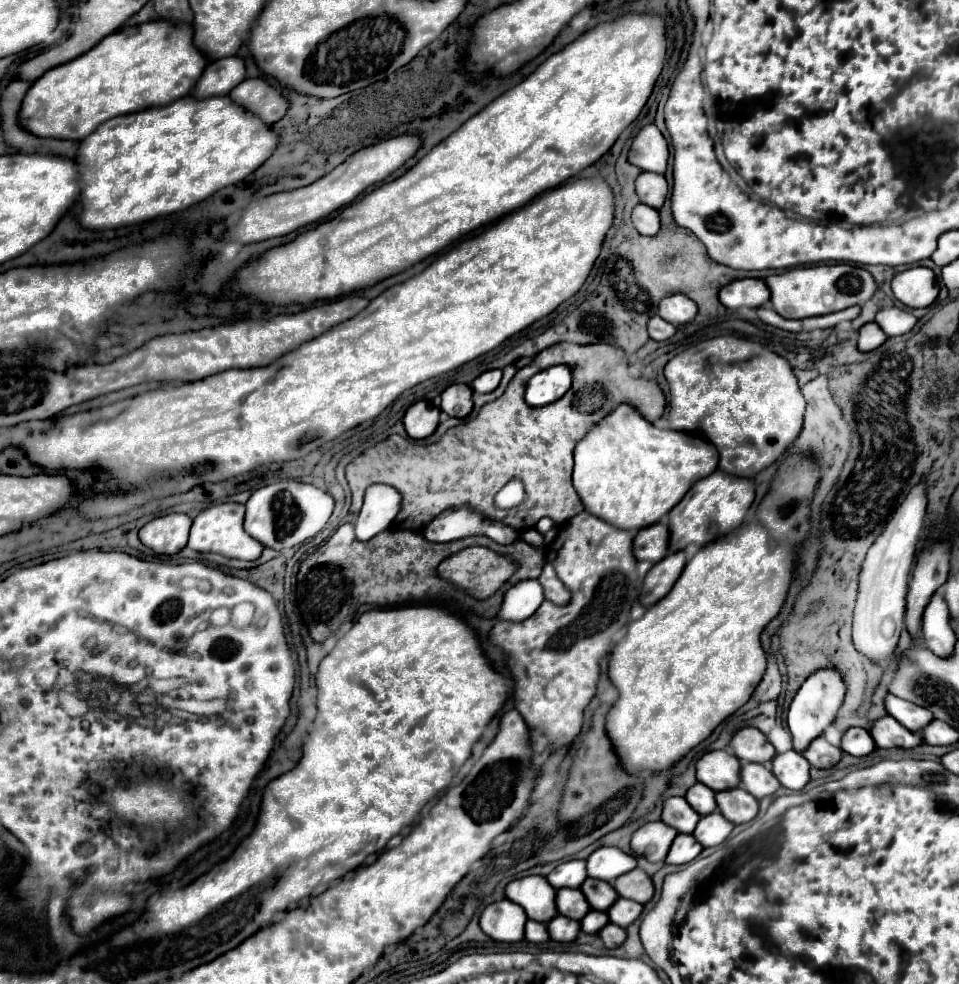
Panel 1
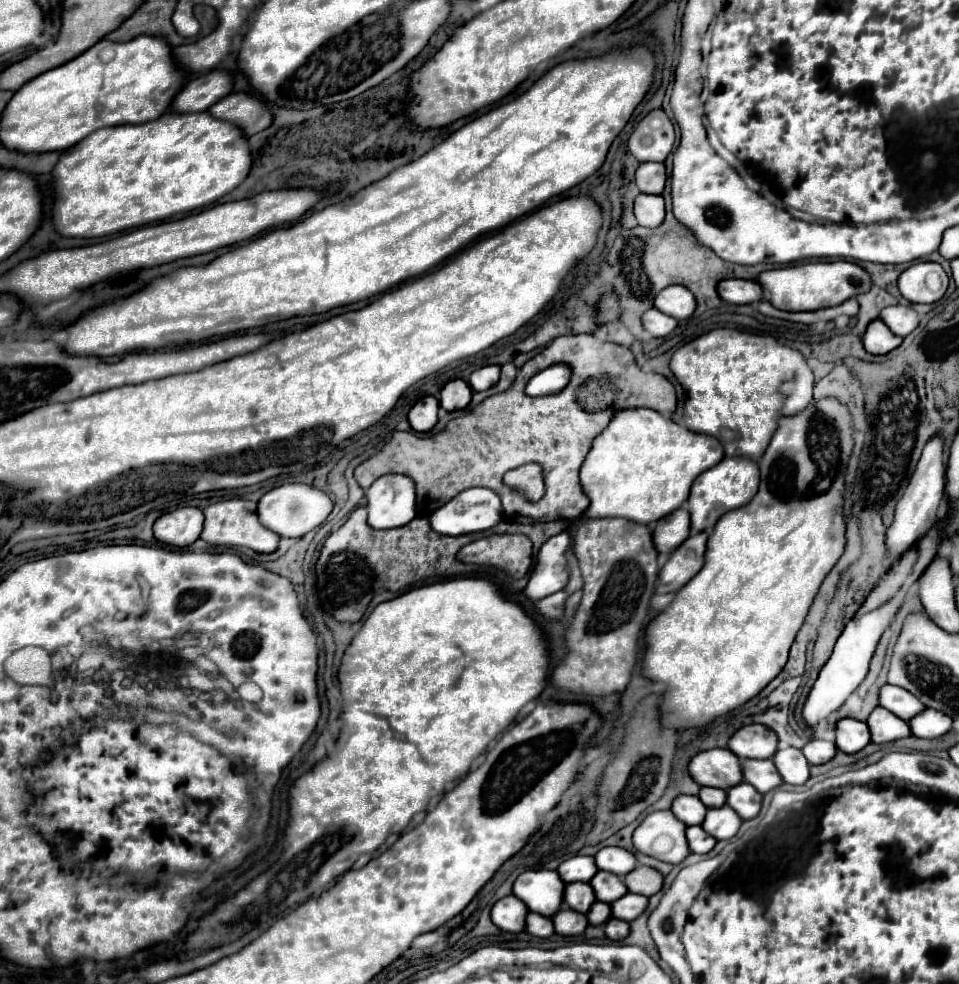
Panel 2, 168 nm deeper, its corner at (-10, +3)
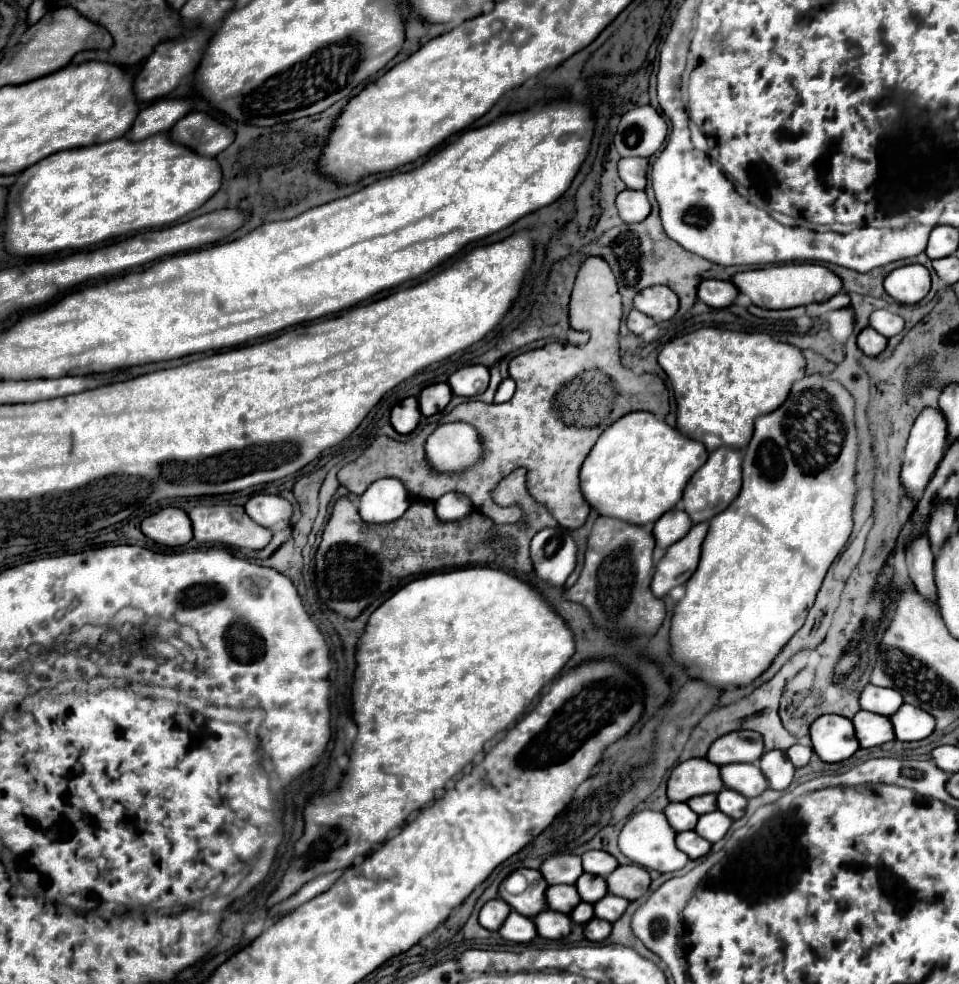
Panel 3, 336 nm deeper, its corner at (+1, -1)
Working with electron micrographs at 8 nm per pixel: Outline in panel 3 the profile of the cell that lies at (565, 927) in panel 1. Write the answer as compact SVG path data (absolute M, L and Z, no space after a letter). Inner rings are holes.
M545 909L543 913L539 913L539 917L533 919L537 933L545 939L563 939L571 933L573 921L569 915L565 913L555 913L551 909Z

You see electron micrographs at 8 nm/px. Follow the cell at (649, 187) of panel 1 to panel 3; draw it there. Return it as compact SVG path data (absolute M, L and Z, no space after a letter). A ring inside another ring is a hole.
M627 157L619 161L619 177L627 185L627 189L643 191L647 185L647 159Z

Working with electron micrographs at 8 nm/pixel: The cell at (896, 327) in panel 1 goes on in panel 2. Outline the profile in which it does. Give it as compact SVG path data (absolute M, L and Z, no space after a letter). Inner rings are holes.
M894 305L894 307L884 307L880 313L880 319L900 337L910 335L918 323L920 323L920 315L904 305Z

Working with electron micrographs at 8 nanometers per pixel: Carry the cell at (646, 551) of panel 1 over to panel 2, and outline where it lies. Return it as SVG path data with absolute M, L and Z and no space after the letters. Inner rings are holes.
M676 509L654 525L654 545L660 553L672 553L690 535L690 513Z

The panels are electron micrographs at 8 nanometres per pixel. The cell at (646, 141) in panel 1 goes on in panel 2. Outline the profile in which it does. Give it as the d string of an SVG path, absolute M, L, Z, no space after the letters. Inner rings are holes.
M662 109L650 111L628 139L628 149L638 161L664 161L674 147L674 127Z

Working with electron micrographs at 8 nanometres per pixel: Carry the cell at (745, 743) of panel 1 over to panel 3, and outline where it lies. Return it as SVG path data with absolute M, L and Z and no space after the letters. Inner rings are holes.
M735 731L719 737L709 753L707 759L715 765L727 763L752 763L763 755L763 737L755 731Z

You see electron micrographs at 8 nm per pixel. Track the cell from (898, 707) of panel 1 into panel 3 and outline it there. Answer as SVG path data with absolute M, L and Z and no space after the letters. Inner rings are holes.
M867 685L861 691L861 709L877 713L877 715L885 715L891 717L899 711L899 707L903 705L903 697L895 691L895 689L885 689L885 687L875 687L875 685Z

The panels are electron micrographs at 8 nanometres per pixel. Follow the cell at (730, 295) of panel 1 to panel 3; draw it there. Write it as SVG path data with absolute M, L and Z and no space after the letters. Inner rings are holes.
M707 279L707 281L701 281L699 285L699 299L713 309L729 307L737 299L737 295L739 291L731 281Z

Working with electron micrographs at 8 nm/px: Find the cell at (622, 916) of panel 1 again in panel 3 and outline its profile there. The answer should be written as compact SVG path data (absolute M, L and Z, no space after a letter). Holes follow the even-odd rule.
M607 893L601 901L597 901L597 903L593 905L593 909L595 909L595 917L597 917L597 919L605 919L605 921L609 921L609 923L615 923L615 921L625 913L627 905L629 905L627 899Z

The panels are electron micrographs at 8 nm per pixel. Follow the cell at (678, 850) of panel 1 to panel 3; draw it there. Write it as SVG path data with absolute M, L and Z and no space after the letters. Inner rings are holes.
M683 831L677 835L677 847L687 853L689 859L699 859L705 857L711 849L711 843L703 837L699 837L695 831Z

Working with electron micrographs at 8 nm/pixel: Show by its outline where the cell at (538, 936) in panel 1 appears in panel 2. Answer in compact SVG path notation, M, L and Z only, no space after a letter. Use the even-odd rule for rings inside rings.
M528 913L526 915L526 933L534 935L534 937L550 937L554 933L552 919L542 917L538 913Z

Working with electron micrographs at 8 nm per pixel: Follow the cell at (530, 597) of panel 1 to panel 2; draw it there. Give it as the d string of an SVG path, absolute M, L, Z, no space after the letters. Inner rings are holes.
M568 531L550 537L538 551L538 561L534 573L528 581L526 595L532 601L540 601L566 587L570 577L570 567L566 561L566 551L570 547Z

